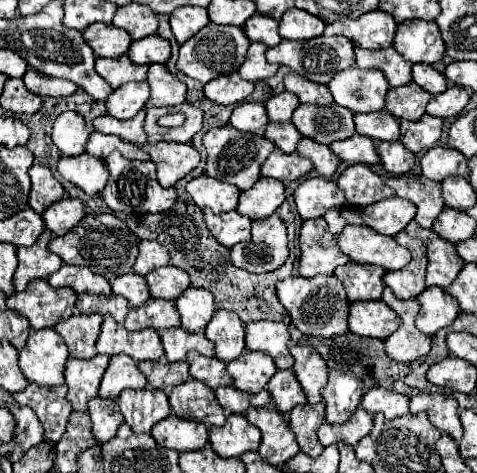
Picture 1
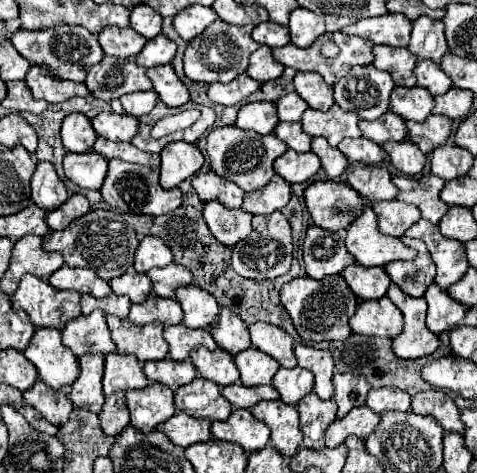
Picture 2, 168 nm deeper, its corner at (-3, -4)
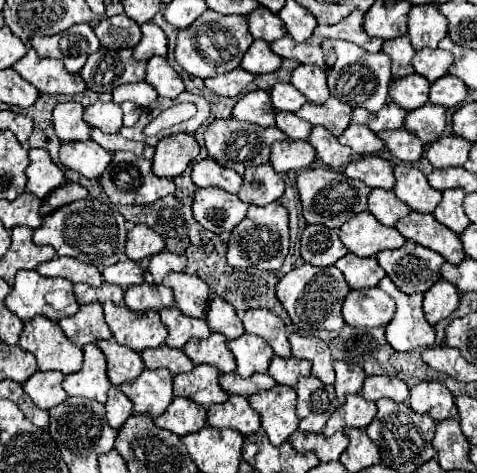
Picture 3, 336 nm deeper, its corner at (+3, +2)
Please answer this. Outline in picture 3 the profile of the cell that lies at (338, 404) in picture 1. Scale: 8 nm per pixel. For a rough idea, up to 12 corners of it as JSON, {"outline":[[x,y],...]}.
{"outline":[[334,360],[336,398],[360,394],[364,370],[358,364]]}

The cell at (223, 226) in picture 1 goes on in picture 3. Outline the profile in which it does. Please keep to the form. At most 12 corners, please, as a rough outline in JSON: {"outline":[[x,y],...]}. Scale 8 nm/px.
{"outline":[[198,188],[194,218],[228,234],[248,212],[236,194]]}

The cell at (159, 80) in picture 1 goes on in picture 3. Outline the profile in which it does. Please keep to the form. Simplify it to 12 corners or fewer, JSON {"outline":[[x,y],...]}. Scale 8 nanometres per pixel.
{"outline":[[162,56],[148,60],[146,82],[158,96],[184,92],[178,72]]}

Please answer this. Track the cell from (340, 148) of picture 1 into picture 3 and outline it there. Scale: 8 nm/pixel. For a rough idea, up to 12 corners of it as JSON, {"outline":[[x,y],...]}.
{"outline":[[350,124],[338,142],[360,156],[376,154],[384,142],[366,126]]}

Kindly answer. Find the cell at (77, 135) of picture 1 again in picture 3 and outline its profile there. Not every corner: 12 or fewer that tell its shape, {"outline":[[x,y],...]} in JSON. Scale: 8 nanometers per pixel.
{"outline":[[80,102],[54,108],[54,128],[62,142],[90,138]]}

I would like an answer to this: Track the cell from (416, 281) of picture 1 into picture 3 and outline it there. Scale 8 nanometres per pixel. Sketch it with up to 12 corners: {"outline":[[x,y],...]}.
{"outline":[[412,240],[376,260],[404,294],[424,294],[444,258]]}

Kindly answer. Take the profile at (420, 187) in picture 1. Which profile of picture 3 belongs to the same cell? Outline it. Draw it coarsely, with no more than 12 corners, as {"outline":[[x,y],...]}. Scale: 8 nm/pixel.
{"outline":[[394,166],[394,192],[412,210],[436,210],[442,192],[422,170]]}

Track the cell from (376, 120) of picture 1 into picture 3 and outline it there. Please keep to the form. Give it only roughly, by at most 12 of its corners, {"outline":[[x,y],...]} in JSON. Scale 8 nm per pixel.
{"outline":[[394,102],[378,112],[356,108],[352,124],[364,124],[372,132],[398,130],[406,112]]}

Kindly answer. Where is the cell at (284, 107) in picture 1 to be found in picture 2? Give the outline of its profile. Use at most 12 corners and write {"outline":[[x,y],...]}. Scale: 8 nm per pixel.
{"outline":[[296,92],[276,102],[282,122],[300,122],[308,104]]}

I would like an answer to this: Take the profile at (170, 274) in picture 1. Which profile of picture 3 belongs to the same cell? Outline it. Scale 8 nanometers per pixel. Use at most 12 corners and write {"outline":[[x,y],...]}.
{"outline":[[160,252],[148,260],[144,278],[162,284],[170,272],[184,272],[184,258]]}

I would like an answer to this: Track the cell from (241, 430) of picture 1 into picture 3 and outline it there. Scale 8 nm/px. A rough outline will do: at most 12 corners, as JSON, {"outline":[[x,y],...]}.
{"outline":[[244,396],[208,408],[212,428],[242,436],[260,432],[260,418]]}

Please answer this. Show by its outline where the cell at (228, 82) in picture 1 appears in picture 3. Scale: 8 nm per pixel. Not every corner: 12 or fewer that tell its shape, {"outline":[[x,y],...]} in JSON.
{"outline":[[242,68],[208,78],[218,96],[238,96],[252,80]]}

